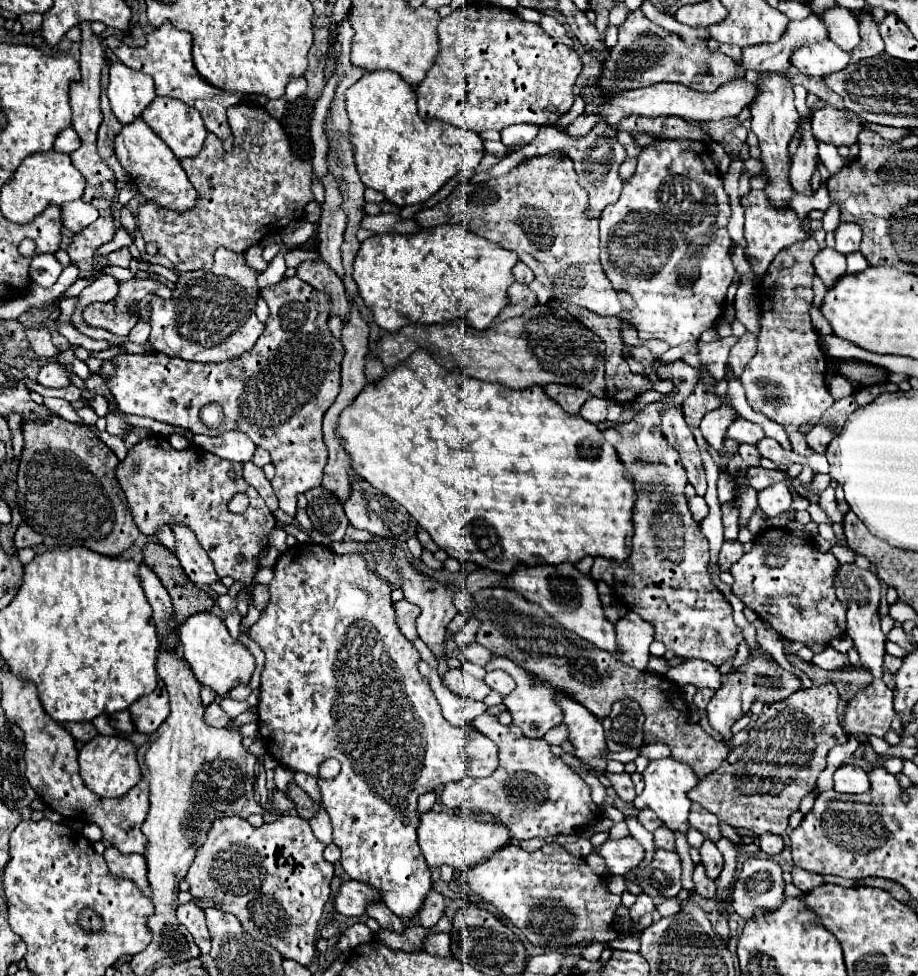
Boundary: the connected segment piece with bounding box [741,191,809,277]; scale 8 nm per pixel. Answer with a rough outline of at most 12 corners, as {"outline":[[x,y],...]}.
{"outline":[[741,197],[757,277],[781,249],[809,239],[793,209]]}

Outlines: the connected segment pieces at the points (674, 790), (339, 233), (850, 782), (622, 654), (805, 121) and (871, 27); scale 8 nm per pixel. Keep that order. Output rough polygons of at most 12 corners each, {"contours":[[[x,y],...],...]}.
{"contours":[[[653,759],[645,791],[633,801],[653,809],[671,831],[687,831],[697,785],[687,763]],[[323,177],[319,253],[343,277],[339,247],[345,211],[337,179]],[[841,765],[835,775],[839,793],[869,791],[869,773]],[[630,611],[615,623],[617,661],[645,669],[653,625]],[[811,117],[797,123],[799,149],[791,157],[789,181],[811,195],[811,175],[817,169],[817,141]],[[869,13],[859,21],[861,43],[851,61],[883,53],[879,27]]]}

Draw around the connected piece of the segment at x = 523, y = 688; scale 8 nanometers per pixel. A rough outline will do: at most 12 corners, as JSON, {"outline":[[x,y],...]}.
{"outline":[[491,657],[517,687],[503,699],[529,739],[563,723],[553,691],[511,659]]}

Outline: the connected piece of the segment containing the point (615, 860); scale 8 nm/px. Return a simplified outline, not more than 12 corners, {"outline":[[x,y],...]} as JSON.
{"outline":[[633,837],[593,849],[613,875],[639,865],[643,847]]}

